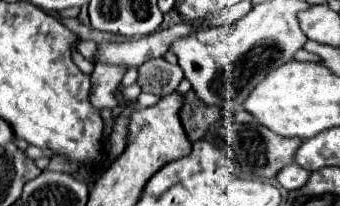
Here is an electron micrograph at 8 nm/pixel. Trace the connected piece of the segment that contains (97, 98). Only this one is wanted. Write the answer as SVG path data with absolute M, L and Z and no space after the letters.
M95 64L95 70L91 74L91 102L97 110L101 108L115 108L117 100L111 96L111 92L119 86L121 78L125 76L129 68L119 68L115 64Z

